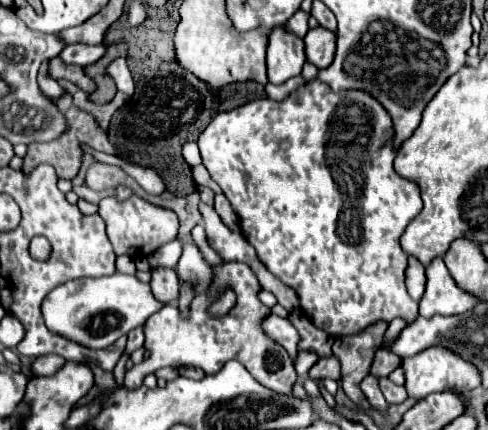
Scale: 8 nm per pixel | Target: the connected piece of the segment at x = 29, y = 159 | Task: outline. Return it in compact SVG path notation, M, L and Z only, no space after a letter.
M65 94L63 98L59 98L55 104L57 104L59 110L65 114L65 118L67 118L67 122L69 122L71 128L69 128L59 140L45 142L45 144L29 144L29 152L27 152L25 162L23 162L23 172L31 172L31 170L33 170L35 166L39 166L39 164L51 164L51 166L57 170L57 176L59 176L59 178L73 180L73 178L77 176L79 168L81 168L81 162L83 162L83 154L85 154L85 152L83 152L83 144L87 144L89 148L93 148L93 150L97 150L97 152L115 154L115 156L119 154L119 150L109 142L107 130L103 130L103 128L99 126L99 122L97 122L91 114L87 114L87 112L83 112L83 110L77 110L69 94Z

